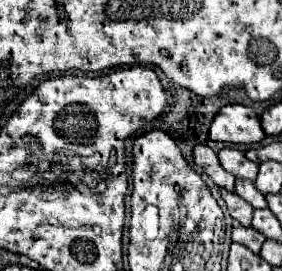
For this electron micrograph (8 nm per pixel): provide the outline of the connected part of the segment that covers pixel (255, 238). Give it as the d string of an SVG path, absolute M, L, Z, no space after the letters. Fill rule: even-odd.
M233 220L233 234L231 234L233 242L239 242L243 246L247 246L251 252L259 254L263 242L265 242L265 236L261 232L257 232L255 228L245 228L241 224L237 224L237 220Z

